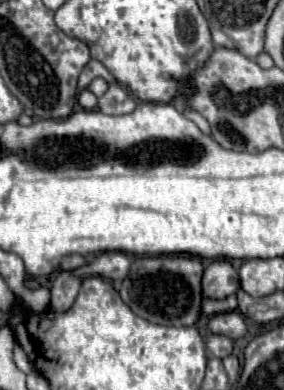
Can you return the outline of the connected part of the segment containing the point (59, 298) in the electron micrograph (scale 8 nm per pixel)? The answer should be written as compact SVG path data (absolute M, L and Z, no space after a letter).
M60 272L52 284L52 300L50 312L66 312L74 304L80 290L80 278L72 276L70 272Z

